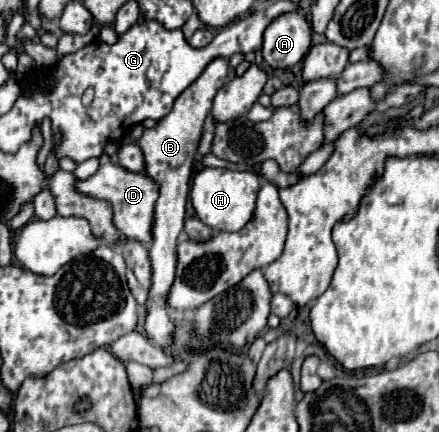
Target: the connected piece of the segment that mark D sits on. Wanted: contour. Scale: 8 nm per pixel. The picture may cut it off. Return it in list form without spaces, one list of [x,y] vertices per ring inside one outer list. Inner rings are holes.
[[[102,155],[98,173],[88,177],[86,181],[78,181],[76,189],[84,195],[110,201],[114,207],[114,225],[128,239],[140,241],[144,245],[152,243],[152,223],[154,223],[154,205],[158,199],[158,187],[154,179],[150,179],[146,173],[132,173],[120,165],[114,165],[108,155]]]

